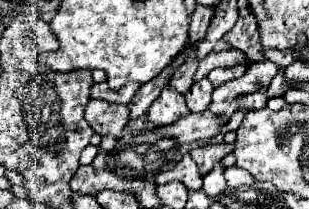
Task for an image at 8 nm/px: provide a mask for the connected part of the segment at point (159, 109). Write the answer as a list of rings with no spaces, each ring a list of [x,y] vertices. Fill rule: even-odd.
[[[165,87],[161,91],[161,95],[153,101],[153,105],[147,111],[149,121],[155,127],[163,127],[163,125],[173,125],[179,119],[187,117],[191,111],[185,105],[185,97],[181,93],[177,93],[171,87]]]

